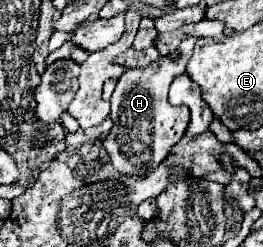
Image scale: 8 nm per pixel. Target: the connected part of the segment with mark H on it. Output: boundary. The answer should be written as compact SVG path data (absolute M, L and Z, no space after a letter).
M187 37L181 41L177 49L179 59L159 57L157 61L153 61L143 69L139 67L125 69L121 79L117 81L117 87L111 97L113 127L103 139L103 147L119 173L127 173L127 175L151 173L161 163L161 159L165 159L169 147L173 147L173 143L177 143L185 135L185 127L189 125L189 107L185 105L173 107L167 101L167 91L173 79L185 73L195 41L197 41L195 37Z

